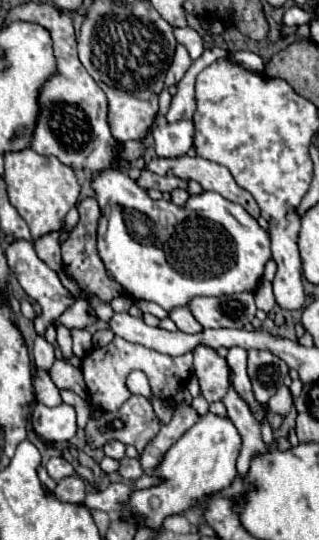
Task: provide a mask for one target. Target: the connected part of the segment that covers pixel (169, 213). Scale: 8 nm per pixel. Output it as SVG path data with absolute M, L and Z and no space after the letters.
M103 170L93 176L101 206L97 250L107 274L135 300L151 300L167 312L197 296L253 292L271 258L269 234L245 212L245 226L229 212L229 200L217 192L189 196L185 206L151 200L127 174Z

